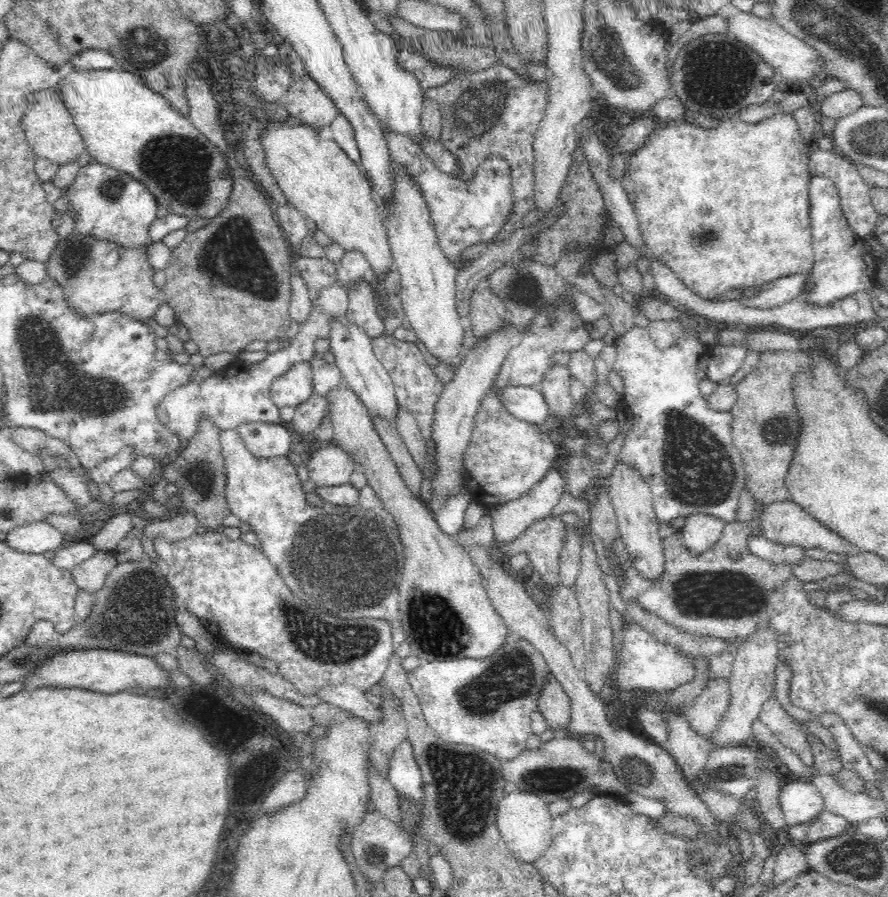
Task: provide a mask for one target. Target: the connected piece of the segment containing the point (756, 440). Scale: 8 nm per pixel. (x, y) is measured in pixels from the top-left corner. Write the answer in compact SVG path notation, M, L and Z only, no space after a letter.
M784 350L784 352L763 352L759 356L759 362L754 367L754 370L742 380L738 385L736 385L737 400L730 412L732 412L733 423L732 423L732 439L735 443L736 449L742 457L744 463L744 470L746 472L746 482L745 489L750 492L752 498L756 503L764 503L768 505L774 502L789 501L788 487L786 486L786 474L788 474L788 468L790 468L790 462L794 458L796 451L796 442L798 442L798 436L800 436L800 416L797 414L797 403L795 402L795 395L793 394L793 380L794 374L800 371L810 371L810 361L808 360L808 354L802 350Z

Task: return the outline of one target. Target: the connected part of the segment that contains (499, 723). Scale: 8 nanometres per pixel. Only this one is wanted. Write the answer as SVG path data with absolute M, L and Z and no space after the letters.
M509 635L504 646L488 659L464 658L460 660L436 660L422 662L418 667L408 670L411 689L418 697L426 724L434 730L442 741L453 745L468 745L476 750L509 761L526 749L526 742L534 731L531 714L538 709L538 698L549 666L544 656L527 640L514 641Z

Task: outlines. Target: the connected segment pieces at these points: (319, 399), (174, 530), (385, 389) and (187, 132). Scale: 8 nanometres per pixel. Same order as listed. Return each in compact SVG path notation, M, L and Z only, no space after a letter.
M313 394L307 402L296 407L294 418L288 424L295 437L302 439L311 437L328 415L327 405L326 396Z
M189 512L174 517L150 519L150 523L144 526L141 536L152 541L156 537L162 537L166 541L177 541L199 531L201 527L198 524L198 517Z
M346 316L336 317L329 325L329 351L334 355L335 366L340 370L344 383L358 396L370 413L395 424L396 412L400 406L396 399L396 388L380 360L375 357L369 334L356 324L352 324Z
M69 67L63 73L60 84L52 90L68 107L84 139L85 150L96 162L144 183L159 206L169 213L192 219L213 219L226 208L234 183L234 177L220 176L230 169L226 156L192 125L188 116L178 113L162 95L149 89L145 85L146 76L128 70L74 70Z

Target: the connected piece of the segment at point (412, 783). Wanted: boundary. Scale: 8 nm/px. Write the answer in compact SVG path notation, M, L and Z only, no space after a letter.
M408 740L396 746L389 760L387 779L402 794L410 796L410 802L423 809L423 788L421 788L421 772L415 761L412 744Z

